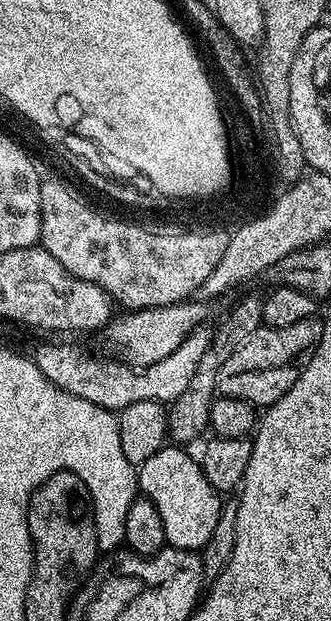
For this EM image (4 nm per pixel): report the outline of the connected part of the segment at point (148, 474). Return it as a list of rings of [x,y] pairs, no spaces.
[[[156,448],[152,457],[146,457],[137,469],[137,485],[142,496],[148,497],[161,515],[161,527],[165,527],[165,539],[172,549],[202,550],[217,527],[221,494],[209,483],[202,464],[186,453],[186,448]]]

